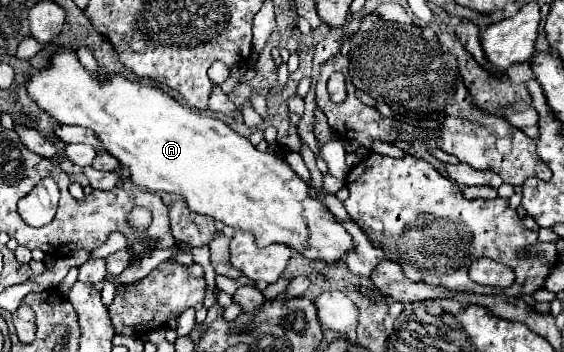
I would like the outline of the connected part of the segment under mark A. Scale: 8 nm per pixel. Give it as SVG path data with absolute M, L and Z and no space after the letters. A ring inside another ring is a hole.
M60 48L54 54L54 60L48 70L40 70L30 76L30 80L26 82L26 90L28 96L40 108L46 108L46 112L50 112L60 124L74 124L94 130L102 140L106 152L118 158L118 162L130 172L134 184L146 188L148 192L162 190L182 196L192 212L220 220L226 226L252 232L260 248L270 244L286 244L308 260L322 260L328 264L338 264L346 260L348 252L356 248L348 230L318 198L310 194L308 182L302 180L286 164L286 160L270 152L258 152L248 138L236 134L222 120L198 114L178 104L160 88L134 84L118 74L110 76L102 84L84 70L72 50Z

